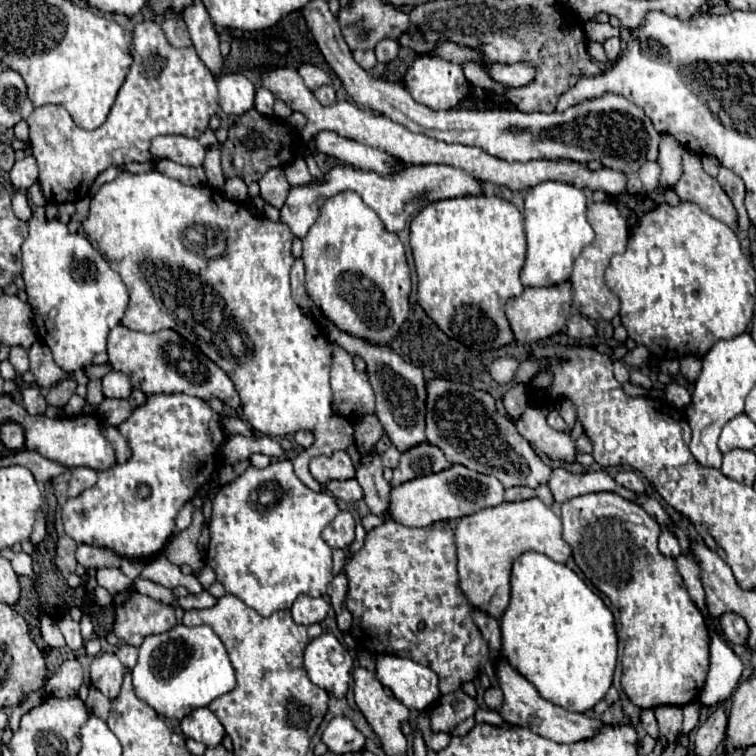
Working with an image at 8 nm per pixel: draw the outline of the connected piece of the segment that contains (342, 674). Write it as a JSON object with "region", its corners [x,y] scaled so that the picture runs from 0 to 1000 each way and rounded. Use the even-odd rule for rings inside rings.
{"region":[[[437,836],[410,847],[402,860],[402,884],[410,899],[439,921],[455,923],[460,918],[466,870]]]}

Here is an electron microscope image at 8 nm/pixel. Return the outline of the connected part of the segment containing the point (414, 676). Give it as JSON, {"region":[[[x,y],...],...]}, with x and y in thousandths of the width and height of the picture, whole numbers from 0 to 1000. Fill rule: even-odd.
{"region":[[[500,865],[495,876],[497,899],[516,910],[537,937],[558,942],[582,923],[579,894],[566,881],[521,865]]]}

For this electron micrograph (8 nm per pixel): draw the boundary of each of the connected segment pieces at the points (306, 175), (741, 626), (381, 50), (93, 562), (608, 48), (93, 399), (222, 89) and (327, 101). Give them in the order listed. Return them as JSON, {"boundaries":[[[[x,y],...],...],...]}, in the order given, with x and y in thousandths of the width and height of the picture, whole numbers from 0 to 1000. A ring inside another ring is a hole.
{"boundaries":[[[[402,209],[386,212],[376,225],[378,225],[378,235],[381,235],[381,241],[384,241],[386,246],[407,243],[407,241],[413,238],[413,233],[410,233],[410,228],[407,228],[407,222],[405,222]]],[[[960,810],[952,815],[952,831],[960,847],[968,852],[984,852],[989,847],[989,825],[971,810]]],[[[505,53],[500,61],[497,61],[497,77],[500,82],[511,85],[511,82],[519,82],[524,74],[526,74],[526,66],[529,66],[529,58],[521,56],[521,53]]],[[[106,720],[101,728],[101,741],[116,754],[130,754],[138,749],[159,749],[159,735],[153,735],[153,730],[124,720]]],[[[804,50],[799,56],[799,69],[802,69],[804,79],[812,82],[817,77],[817,71],[820,71],[820,50]]],[[[119,503],[116,505],[116,526],[114,526],[114,532],[130,537],[135,529],[138,529],[138,521],[132,516],[132,503]]],[[[296,98],[288,106],[291,140],[299,151],[323,151],[336,143],[336,111],[320,98]]],[[[423,114],[423,116],[418,116],[418,119],[415,119],[415,127],[418,127],[418,132],[421,132],[423,138],[429,138],[429,140],[437,140],[437,138],[444,135],[444,122],[442,122],[439,114]]]]}

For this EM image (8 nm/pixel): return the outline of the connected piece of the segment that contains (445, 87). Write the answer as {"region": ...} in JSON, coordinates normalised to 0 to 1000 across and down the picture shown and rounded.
{"region":[[[556,71],[542,93],[534,101],[537,119],[545,124],[545,130],[571,146],[598,146],[611,130],[622,124],[622,111],[611,98],[611,90],[601,82],[585,79],[574,71]]]}

